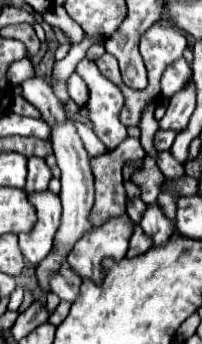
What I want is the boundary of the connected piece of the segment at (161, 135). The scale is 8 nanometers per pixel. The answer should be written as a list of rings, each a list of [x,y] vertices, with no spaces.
[[[157,131],[157,135],[155,135],[155,147],[159,151],[171,149],[173,141],[175,141],[175,135],[171,135],[171,131]]]

